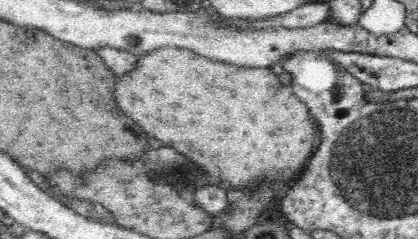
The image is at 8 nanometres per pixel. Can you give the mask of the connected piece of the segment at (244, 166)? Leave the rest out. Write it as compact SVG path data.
M165 47L153 51L149 55L139 57L139 66L131 74L117 75L118 84L115 84L115 96L119 100L119 106L127 116L131 116L135 122L143 126L147 135L165 142L167 146L175 148L179 154L187 156L189 162L197 164L205 174L218 179L218 184L224 188L237 189L246 192L255 192L259 184L266 183L273 191L281 190L281 186L293 186L298 177L303 173L305 164L313 156L315 148L315 136L317 136L317 126L311 123L309 108L299 101L299 98L292 91L292 85L284 85L279 80L279 75L273 73L269 68L245 68L233 64L225 64L197 56L194 52L183 50L182 48Z

